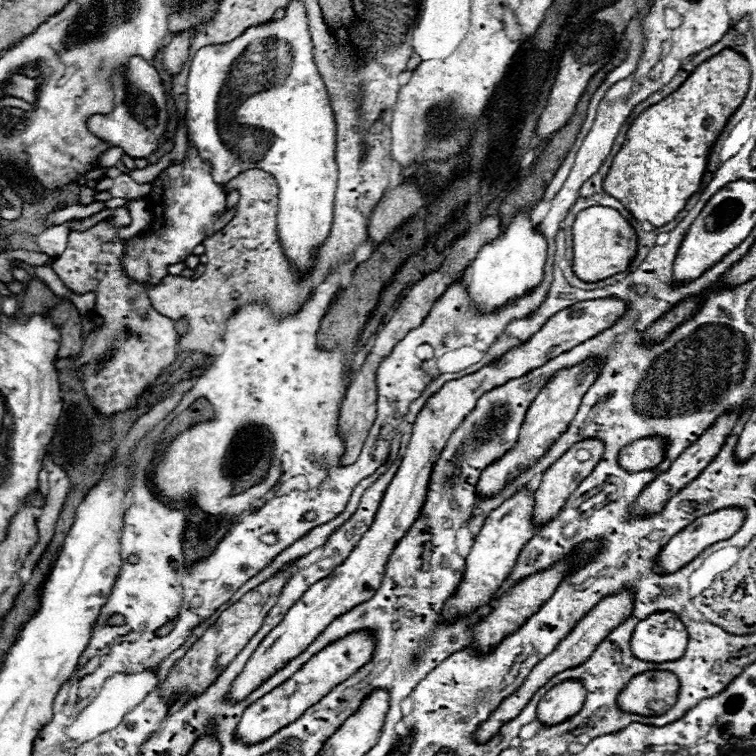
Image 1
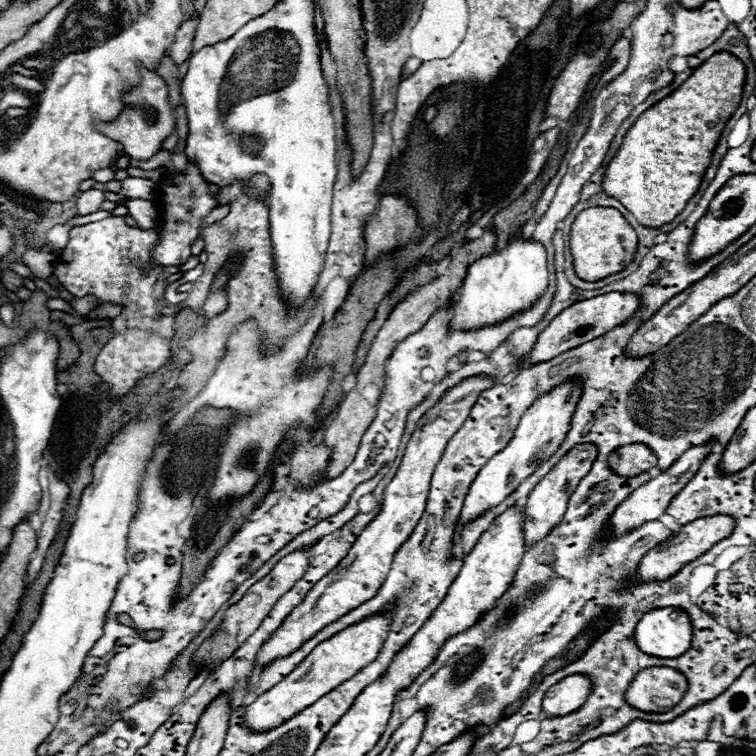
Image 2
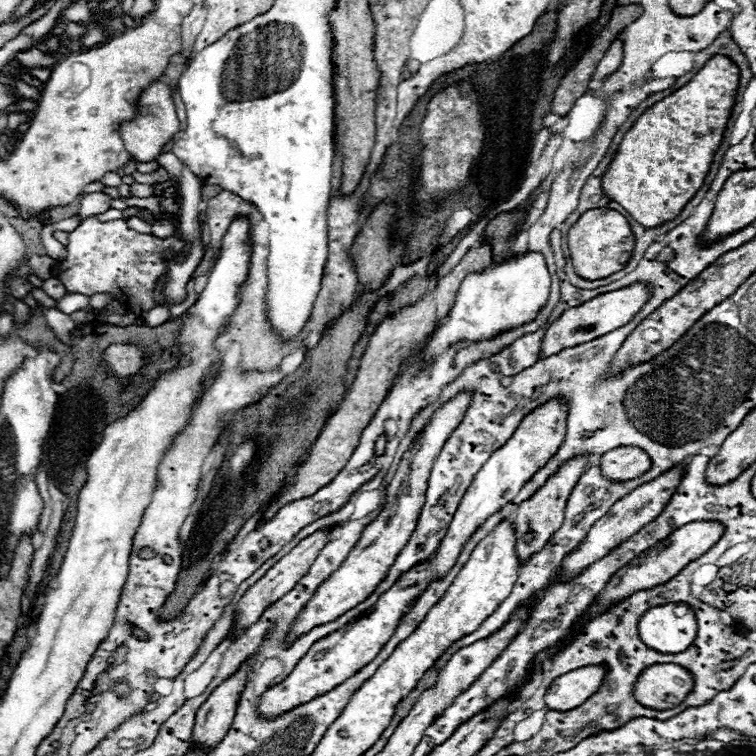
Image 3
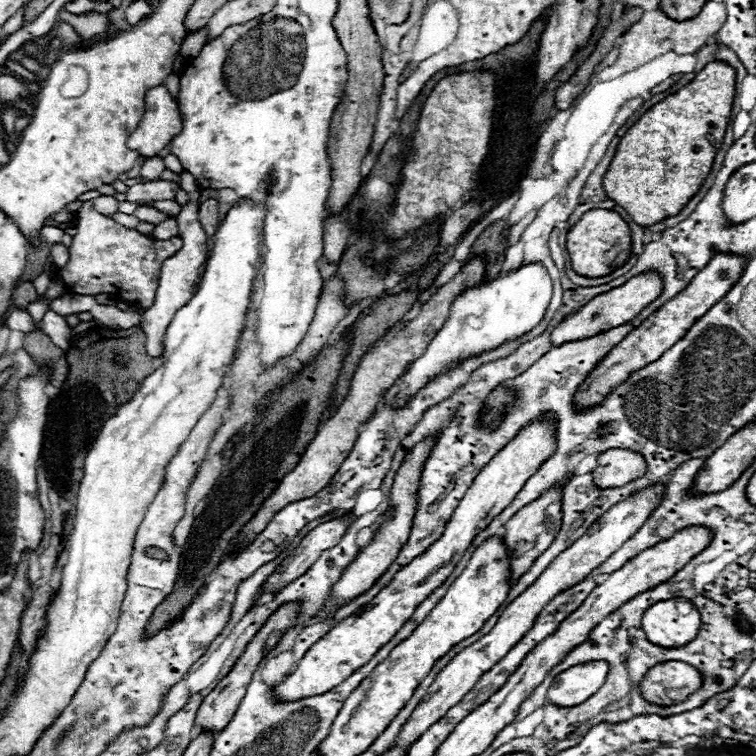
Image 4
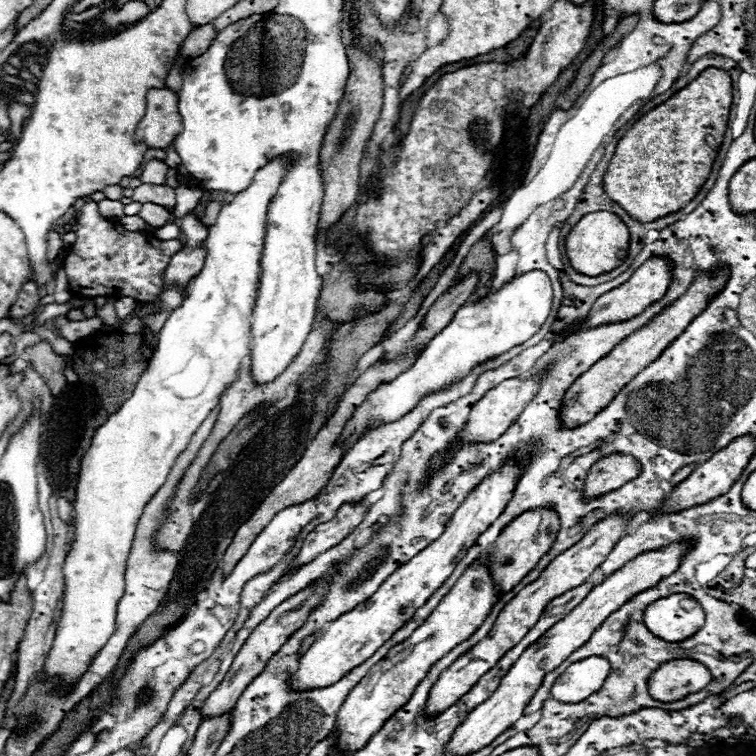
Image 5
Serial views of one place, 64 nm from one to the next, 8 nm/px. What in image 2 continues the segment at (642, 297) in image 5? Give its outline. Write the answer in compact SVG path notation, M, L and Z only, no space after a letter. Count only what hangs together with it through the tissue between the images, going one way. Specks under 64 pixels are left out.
M610 292L604 296L596 296L596 298L588 298L582 302L576 302L574 306L562 310L540 334L538 340L534 344L534 348L528 352L524 366L534 366L538 362L546 362L556 358L558 354L576 348L578 344L584 344L588 340L594 340L602 334L606 334L610 328L624 324L632 314L634 308L638 308L638 298L632 294L620 294L620 292Z

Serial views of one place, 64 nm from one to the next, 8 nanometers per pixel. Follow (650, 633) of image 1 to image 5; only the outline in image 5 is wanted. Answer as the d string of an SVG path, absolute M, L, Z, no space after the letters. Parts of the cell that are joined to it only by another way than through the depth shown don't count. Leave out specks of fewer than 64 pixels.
M674 594L650 604L644 612L644 624L664 642L682 642L702 628L704 612L700 606L684 610Z

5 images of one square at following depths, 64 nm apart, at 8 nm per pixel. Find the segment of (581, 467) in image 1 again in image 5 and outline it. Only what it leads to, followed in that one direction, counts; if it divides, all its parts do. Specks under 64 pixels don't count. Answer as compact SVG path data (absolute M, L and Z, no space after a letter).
M540 506L522 512L498 534L498 540L494 540L490 548L488 560L500 592L510 592L510 588L514 588L514 584L518 584L522 576L526 576L526 572L534 568L534 564L538 564L538 560L552 548L558 528L560 528L560 518L556 510L548 506Z

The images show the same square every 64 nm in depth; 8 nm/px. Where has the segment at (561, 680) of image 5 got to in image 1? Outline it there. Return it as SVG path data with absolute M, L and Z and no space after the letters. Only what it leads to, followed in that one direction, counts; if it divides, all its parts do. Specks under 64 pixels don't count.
M566 680L550 688L538 702L536 720L544 726L560 724L578 714L586 700L586 688L576 680Z

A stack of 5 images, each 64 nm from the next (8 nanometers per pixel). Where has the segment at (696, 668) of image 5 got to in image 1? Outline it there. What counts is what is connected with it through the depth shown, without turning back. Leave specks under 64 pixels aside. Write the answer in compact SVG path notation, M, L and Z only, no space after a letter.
M644 672L626 684L616 698L616 706L630 714L660 716L674 704L678 688L678 678L670 672Z

